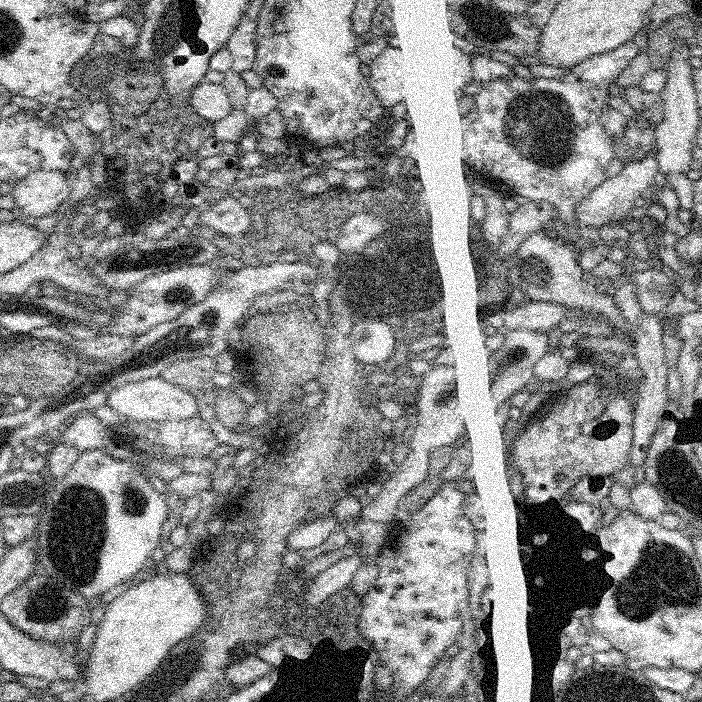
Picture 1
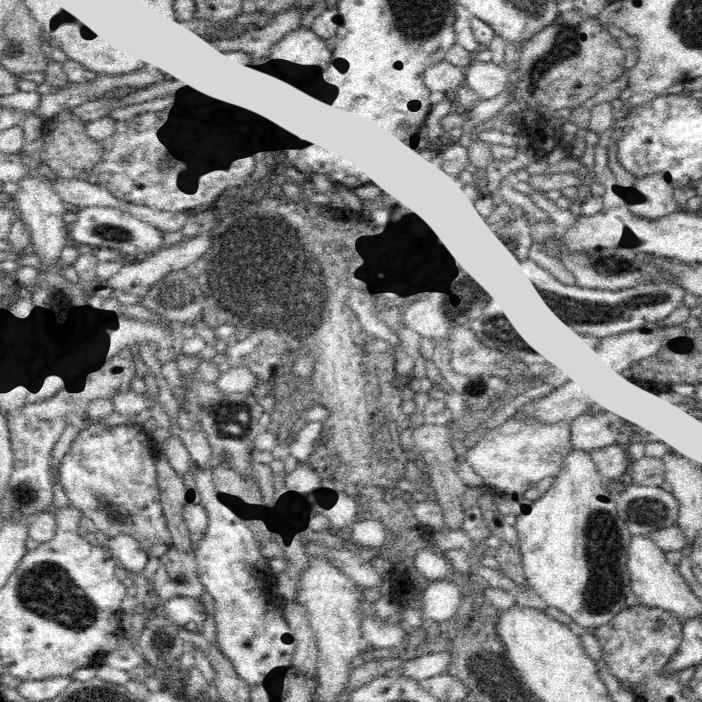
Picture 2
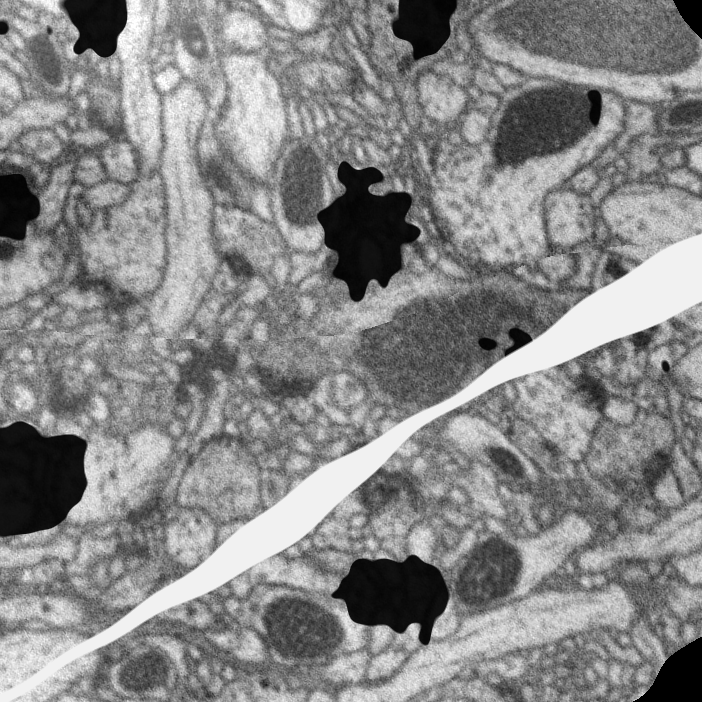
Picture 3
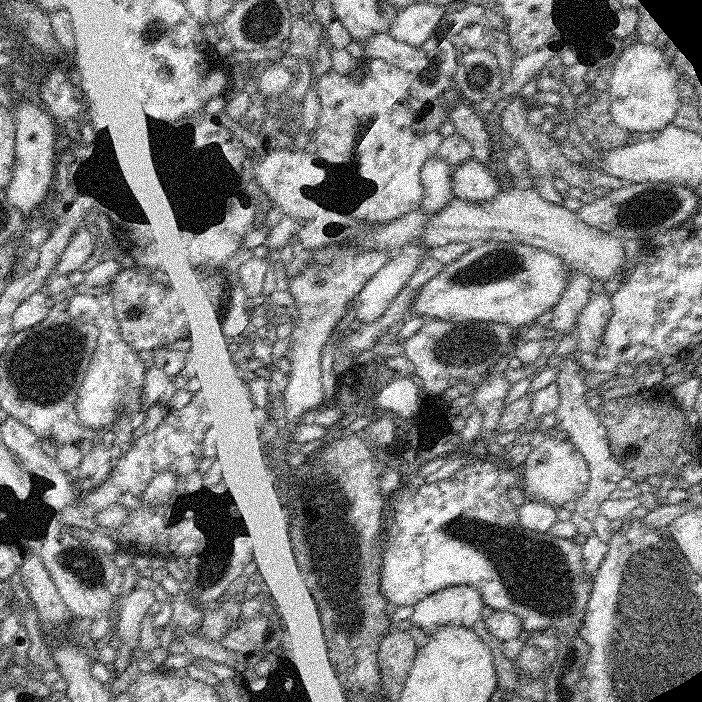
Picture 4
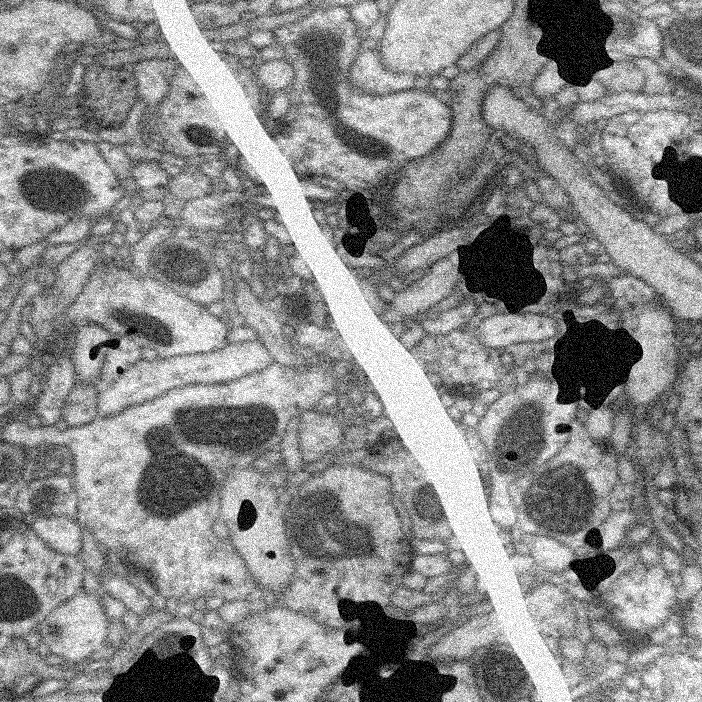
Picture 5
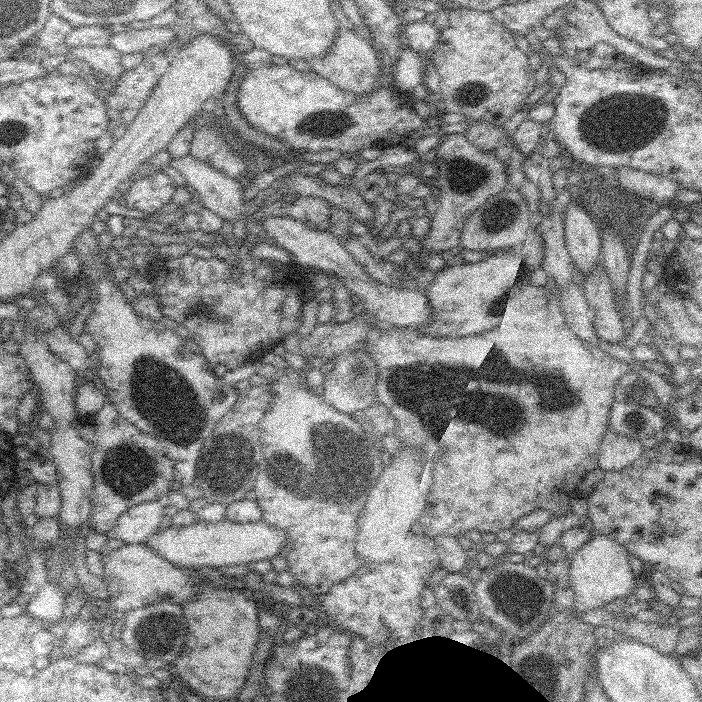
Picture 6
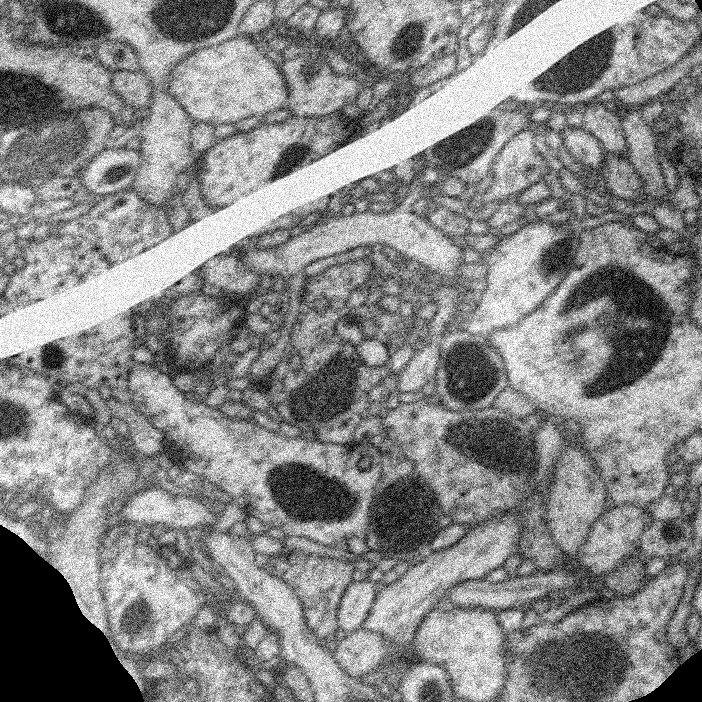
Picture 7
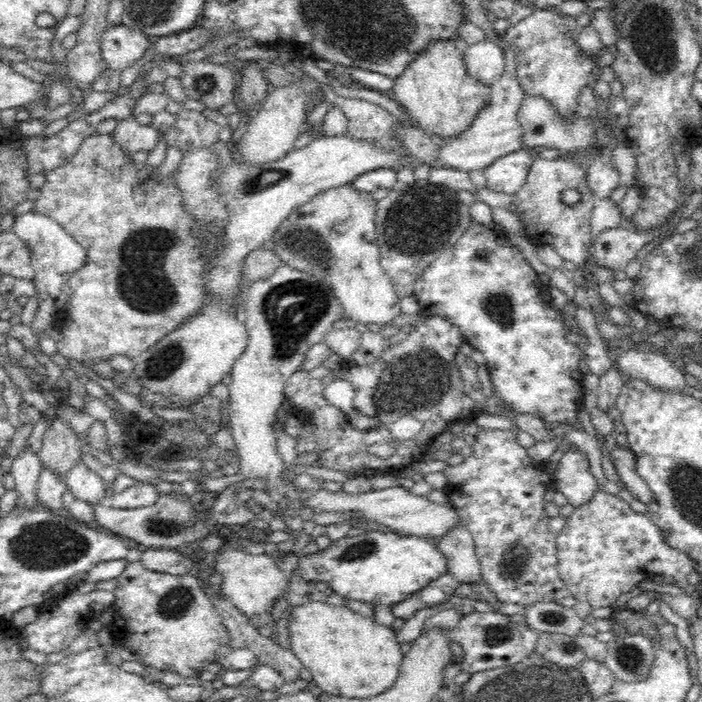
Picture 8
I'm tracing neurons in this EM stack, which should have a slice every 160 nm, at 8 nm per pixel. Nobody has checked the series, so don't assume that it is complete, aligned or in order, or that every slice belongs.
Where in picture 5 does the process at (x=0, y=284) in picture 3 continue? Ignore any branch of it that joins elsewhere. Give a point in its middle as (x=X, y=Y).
(x=75, y=630)

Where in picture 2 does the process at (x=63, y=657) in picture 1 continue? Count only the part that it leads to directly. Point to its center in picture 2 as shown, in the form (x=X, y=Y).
(x=694, y=647)

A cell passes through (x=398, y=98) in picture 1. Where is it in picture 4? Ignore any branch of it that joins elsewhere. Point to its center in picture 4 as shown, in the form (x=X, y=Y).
(x=459, y=603)

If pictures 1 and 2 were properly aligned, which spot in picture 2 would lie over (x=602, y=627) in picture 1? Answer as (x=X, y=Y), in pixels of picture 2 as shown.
(x=103, y=639)

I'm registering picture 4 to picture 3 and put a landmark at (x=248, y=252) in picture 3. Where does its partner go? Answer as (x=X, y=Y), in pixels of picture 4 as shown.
(x=388, y=296)

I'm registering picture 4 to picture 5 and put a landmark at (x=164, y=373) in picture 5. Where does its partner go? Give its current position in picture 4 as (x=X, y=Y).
(x=417, y=247)

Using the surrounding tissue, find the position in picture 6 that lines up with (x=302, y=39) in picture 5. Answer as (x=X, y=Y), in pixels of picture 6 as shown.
(x=392, y=6)

